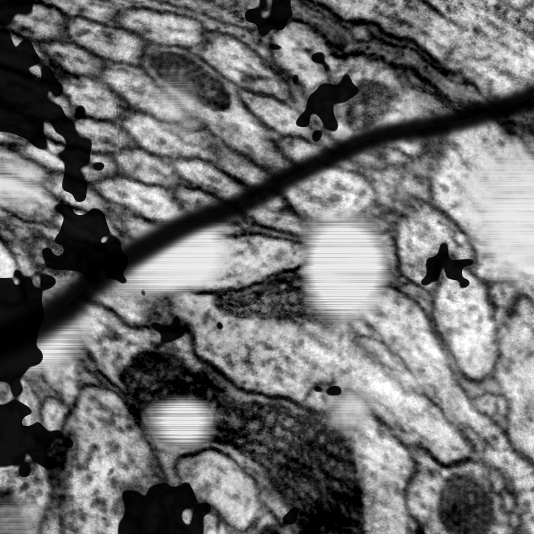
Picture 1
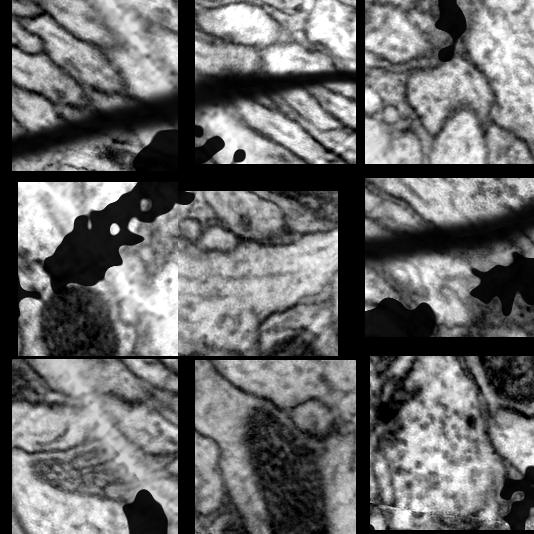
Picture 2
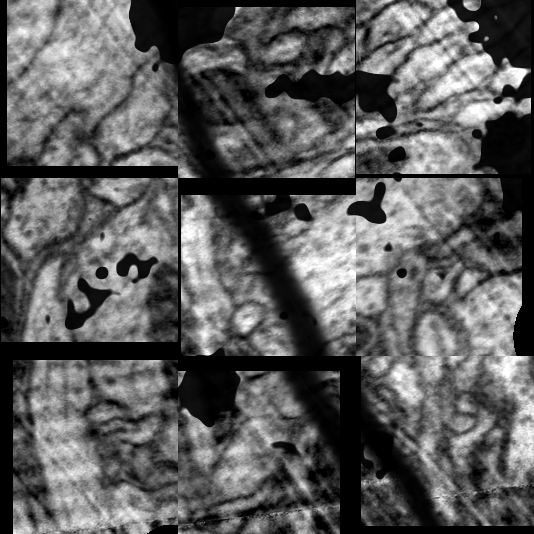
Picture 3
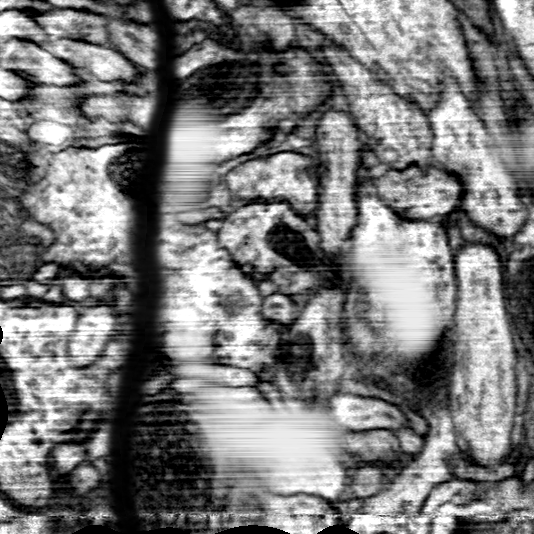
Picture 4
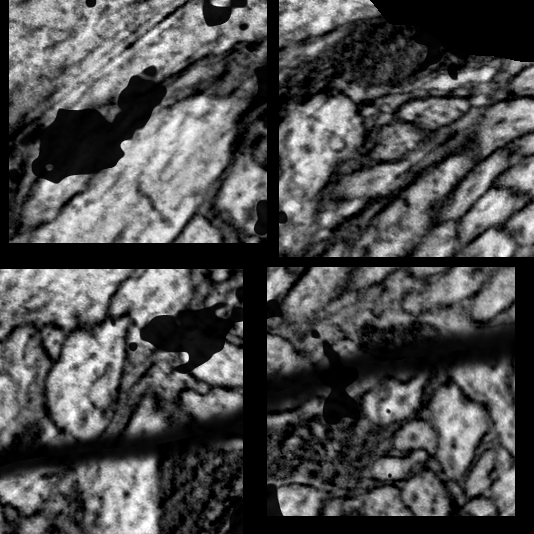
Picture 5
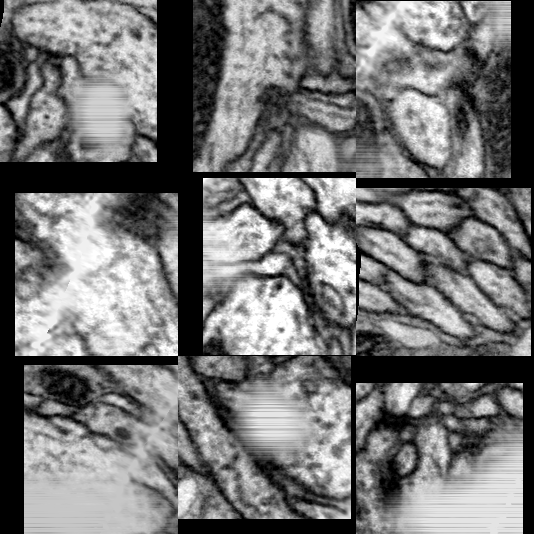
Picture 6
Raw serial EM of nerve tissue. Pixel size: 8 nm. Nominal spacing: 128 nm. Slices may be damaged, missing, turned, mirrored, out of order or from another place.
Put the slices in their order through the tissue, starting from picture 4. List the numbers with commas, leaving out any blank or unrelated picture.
4, 3, 6, 5, 1, 2

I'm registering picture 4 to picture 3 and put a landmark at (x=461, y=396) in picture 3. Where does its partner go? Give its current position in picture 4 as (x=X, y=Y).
(x=87, y=420)

